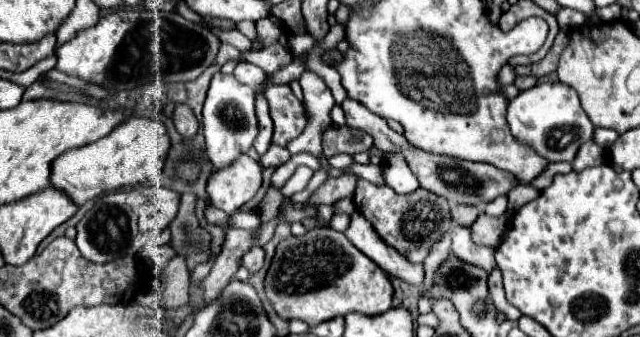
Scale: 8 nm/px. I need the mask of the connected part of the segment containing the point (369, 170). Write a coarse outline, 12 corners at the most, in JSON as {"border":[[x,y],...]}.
{"border":[[352,166],[346,172],[354,172],[370,182],[384,184],[380,166]]}

